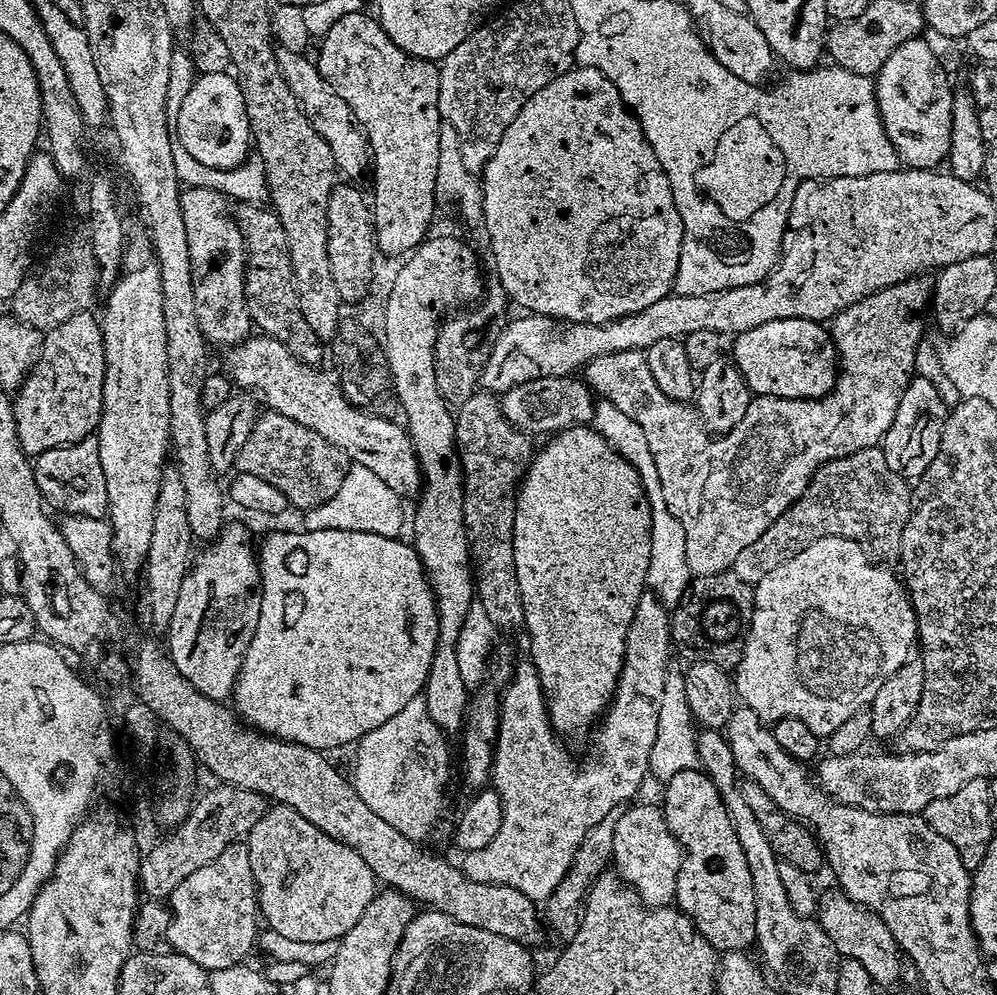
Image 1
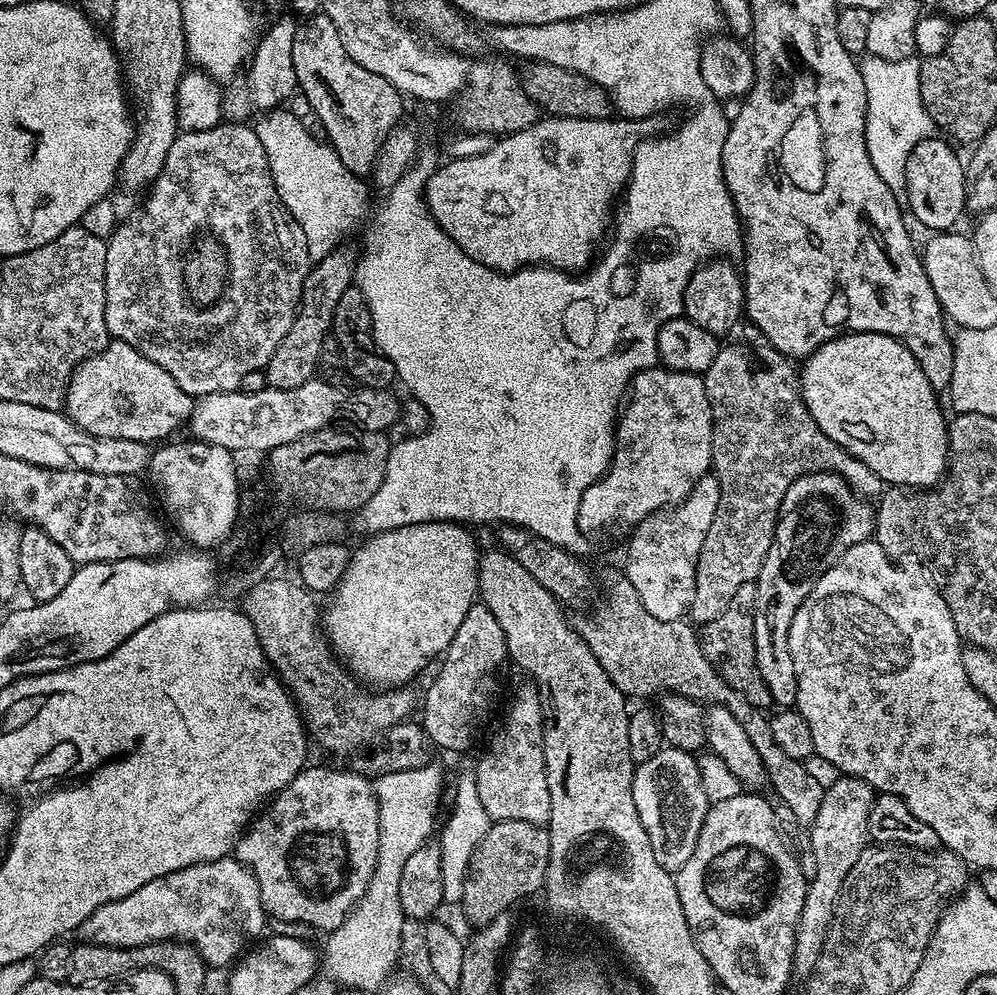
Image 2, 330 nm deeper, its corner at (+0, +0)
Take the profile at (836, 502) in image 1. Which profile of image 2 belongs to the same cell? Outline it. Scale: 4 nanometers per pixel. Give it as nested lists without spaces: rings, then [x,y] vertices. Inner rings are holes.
[[[732,344],[717,351],[710,366],[703,369],[706,398],[712,411],[712,467],[718,482],[718,510],[714,510],[714,522],[706,530],[706,542],[698,554],[698,566],[694,578],[694,602],[690,602],[687,615],[691,623],[703,626],[712,622],[730,606],[730,598],[738,586],[755,581],[762,562],[770,550],[774,538],[776,516],[780,513],[782,498],[786,490],[800,476],[808,472],[837,472],[856,493],[865,498],[879,497],[882,481],[866,462],[854,458],[842,446],[838,446],[829,436],[822,434],[818,422],[806,410],[804,399],[798,387],[798,372],[793,361],[771,346],[763,346],[755,352]]]

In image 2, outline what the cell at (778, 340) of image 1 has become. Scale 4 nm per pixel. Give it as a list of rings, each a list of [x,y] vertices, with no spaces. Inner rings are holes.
[[[845,332],[818,346],[801,364],[800,396],[822,434],[866,462],[885,485],[922,489],[940,483],[948,466],[948,420],[936,401],[937,389],[930,386],[914,354],[902,342],[877,332]]]

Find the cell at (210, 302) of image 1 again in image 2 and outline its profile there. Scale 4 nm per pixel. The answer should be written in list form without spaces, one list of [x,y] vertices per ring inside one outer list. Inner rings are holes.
[[[221,122],[210,130],[181,131],[174,138],[174,146],[170,146],[170,154],[166,154],[166,162],[154,181],[155,188],[158,195],[165,196],[164,205],[160,208],[162,215],[176,216],[176,224],[184,232],[190,231],[191,228],[209,228],[212,231],[209,233],[220,241],[220,245],[228,255],[228,285],[215,304],[197,306],[188,299],[182,291],[181,277],[179,275],[168,276],[168,271],[171,270],[172,263],[176,260],[176,248],[172,244],[156,244],[156,200],[148,196],[144,200],[144,209],[129,224],[117,223],[116,233],[106,241],[108,249],[106,250],[106,282],[104,285],[106,286],[106,326],[109,337],[112,340],[121,340],[134,346],[143,356],[150,358],[150,362],[158,362],[158,366],[162,366],[162,370],[166,370],[166,374],[170,374],[170,378],[174,378],[174,382],[178,382],[178,386],[182,386],[182,390],[186,390],[186,394],[190,394],[193,398],[219,392],[235,392],[239,389],[242,378],[246,378],[246,374],[267,368],[274,350],[278,350],[278,342],[286,338],[286,330],[290,330],[294,322],[296,311],[300,309],[302,290],[310,267],[310,259],[308,260],[310,237],[302,230],[300,223],[292,217],[290,210],[286,210],[274,186],[268,155],[266,150],[262,150],[262,142],[258,142],[256,129],[244,122]]]

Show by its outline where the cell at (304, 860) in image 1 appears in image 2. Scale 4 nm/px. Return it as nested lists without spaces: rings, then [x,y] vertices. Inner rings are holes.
[[[305,766],[245,828],[244,835],[236,842],[234,856],[254,874],[260,901],[271,919],[273,916],[288,924],[309,924],[312,928],[331,930],[342,926],[366,886],[370,886],[378,862],[379,833],[378,802],[369,777],[355,770],[343,772],[340,768]]]

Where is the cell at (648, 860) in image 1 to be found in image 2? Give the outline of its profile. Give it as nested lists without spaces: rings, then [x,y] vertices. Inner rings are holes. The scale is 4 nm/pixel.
[[[661,747],[646,762],[642,762],[632,774],[634,806],[638,806],[638,818],[646,826],[646,838],[650,838],[650,850],[658,858],[658,866],[667,872],[677,873],[694,854],[702,822],[709,810],[708,799],[702,790],[700,765],[697,757],[680,748]]]

